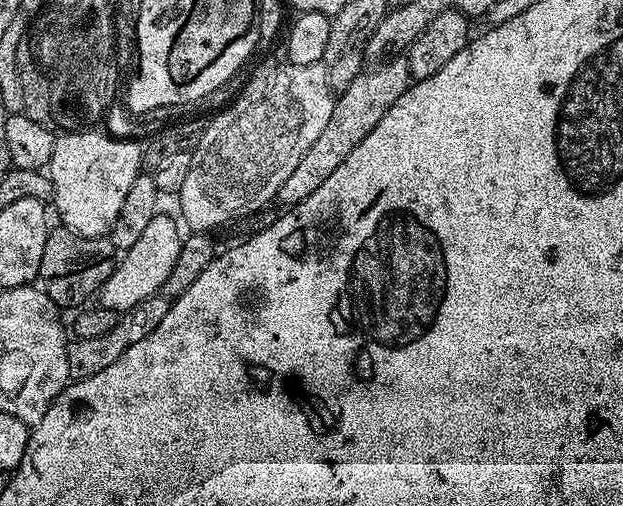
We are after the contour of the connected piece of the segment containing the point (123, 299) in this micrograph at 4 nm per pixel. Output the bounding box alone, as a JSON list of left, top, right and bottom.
[97,212,184,314]

